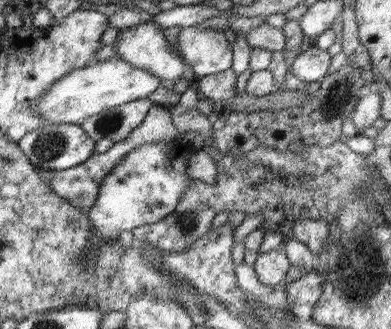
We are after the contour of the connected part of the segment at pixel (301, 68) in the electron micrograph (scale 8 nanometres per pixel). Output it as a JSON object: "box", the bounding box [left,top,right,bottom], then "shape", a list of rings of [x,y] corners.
{"box":[289,47,332,83],"shape":[[[307,47],[289,65],[290,73],[307,83],[321,80],[329,73],[332,56],[318,47]]]}

